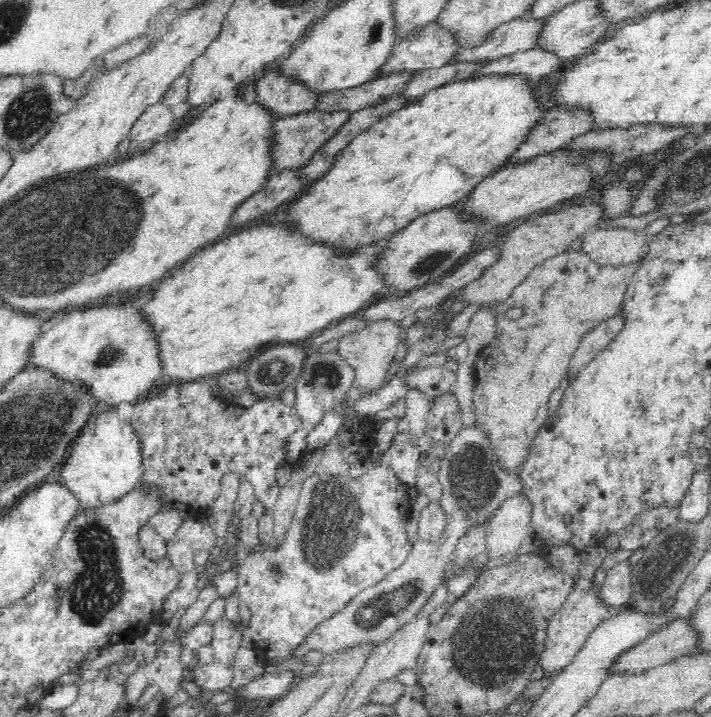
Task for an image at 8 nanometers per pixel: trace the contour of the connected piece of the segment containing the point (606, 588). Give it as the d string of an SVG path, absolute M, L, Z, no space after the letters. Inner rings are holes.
M627 561L618 563L610 569L600 588L595 591L596 599L609 609L626 607L631 603L633 586L631 583L631 567Z

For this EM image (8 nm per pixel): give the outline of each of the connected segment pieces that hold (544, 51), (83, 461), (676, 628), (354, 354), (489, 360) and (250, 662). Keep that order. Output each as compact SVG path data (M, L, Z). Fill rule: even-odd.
M535 45L529 50L514 52L490 61L481 68L481 72L525 72L531 76L533 82L540 77L552 74L558 65L566 60L545 46Z
M100 407L76 437L61 477L81 502L83 508L114 501L132 490L143 478L143 442L134 426L116 408Z
M685 618L671 622L631 651L622 654L613 666L614 674L635 674L670 663L685 654L692 646L692 632L689 632L684 622Z
M381 319L368 323L366 328L354 330L339 339L337 348L355 372L354 386L362 387L368 391L374 390L373 392L380 389L379 386L382 384L387 367L395 358L395 348L398 345L400 328L398 322L393 319Z
M567 251L552 256L528 272L527 278L518 284L508 298L497 302L494 308L500 315L500 326L489 345L482 347L472 358L472 370L468 370L468 398L472 398L471 410L466 413L466 421L488 433L495 453L504 468L515 472L520 462L529 455L533 438L548 415L549 398L558 388L562 376L568 373L568 364L576 354L576 346L584 340L584 334L623 308L623 300L628 292L633 276L648 262L648 253L637 262L616 266L600 266L582 251ZM511 308L520 308L524 313L518 320L506 320L504 314Z
M243 634L230 667L233 670L232 680L229 684L229 690L236 689L242 684L248 684L250 680L259 677L264 673L265 664L258 658L254 648L250 646L253 638L248 634Z

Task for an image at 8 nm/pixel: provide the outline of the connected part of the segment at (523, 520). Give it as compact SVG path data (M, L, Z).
M520 494L507 498L493 515L487 518L484 527L485 554L491 558L510 558L511 554L516 554L522 548L522 542L530 535L530 505Z

